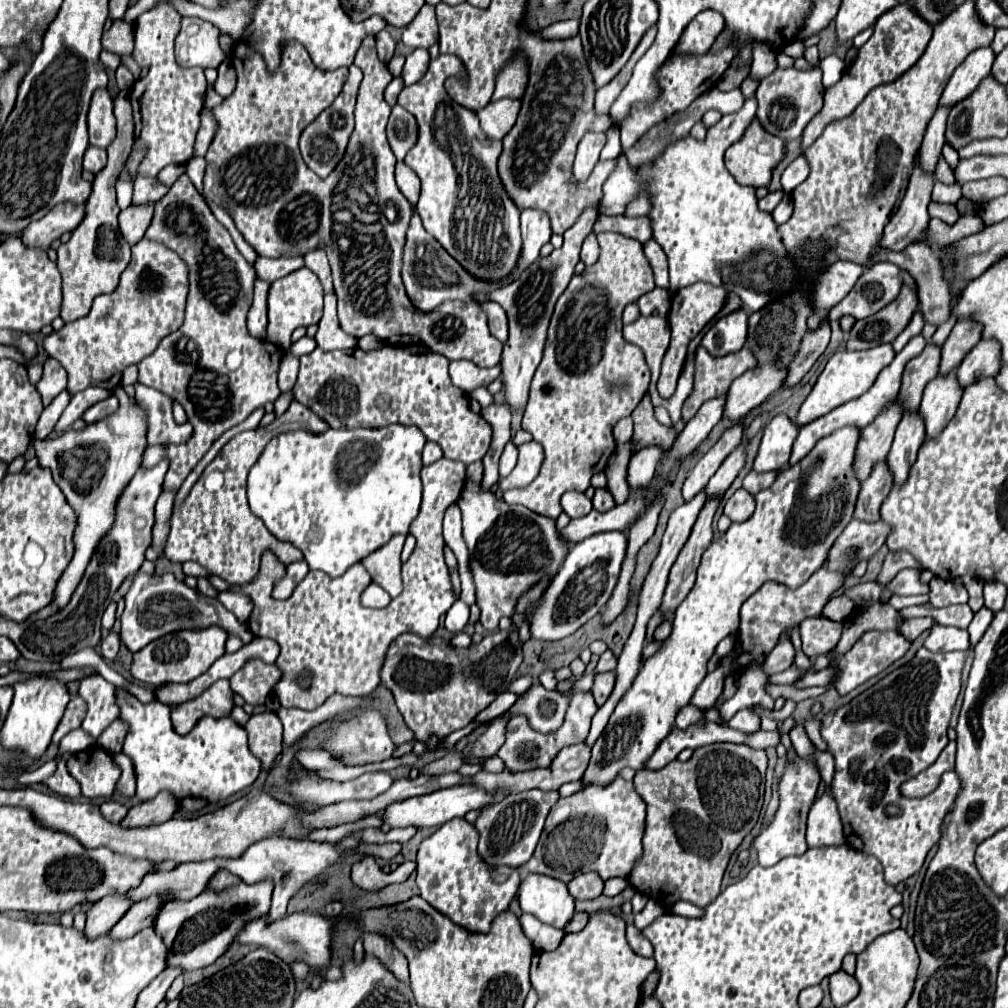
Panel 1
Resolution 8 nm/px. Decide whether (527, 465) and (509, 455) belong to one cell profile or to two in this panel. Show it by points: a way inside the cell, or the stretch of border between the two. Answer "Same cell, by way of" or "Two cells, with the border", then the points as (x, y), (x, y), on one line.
Two cells, with the border (500, 478), (508, 477), (514, 470), (514, 467), (516, 467), (519, 455), (518, 446)

